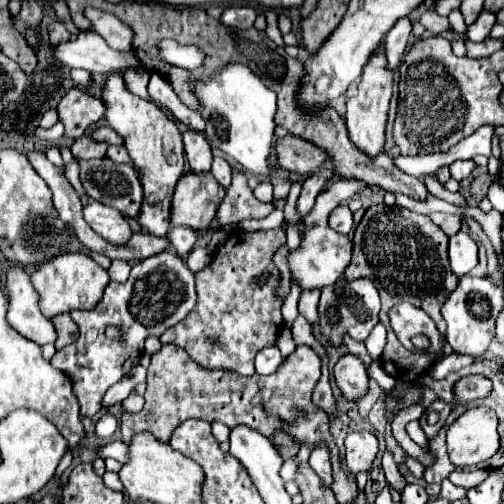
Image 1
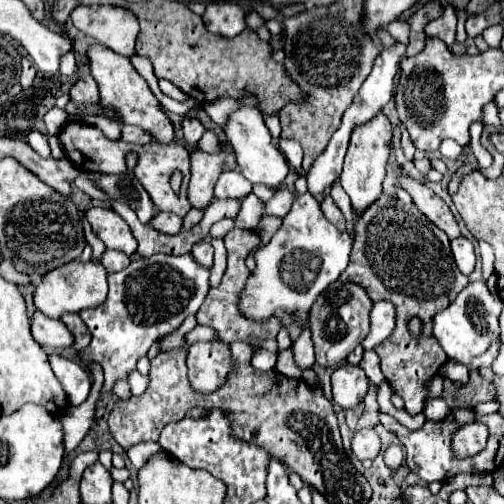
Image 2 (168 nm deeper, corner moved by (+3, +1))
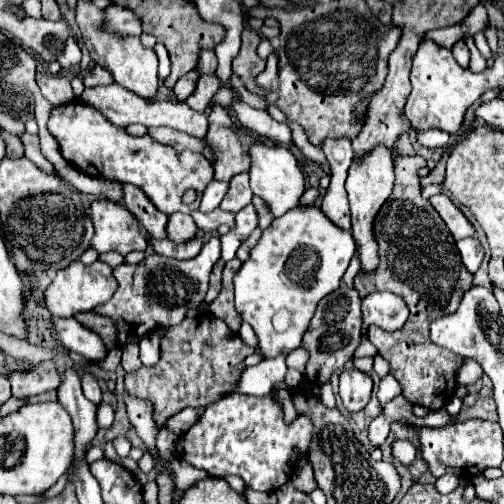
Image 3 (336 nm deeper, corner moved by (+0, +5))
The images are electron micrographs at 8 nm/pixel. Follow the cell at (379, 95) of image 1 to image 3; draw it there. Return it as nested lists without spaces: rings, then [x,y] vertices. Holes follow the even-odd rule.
[[[377,144],[371,148],[371,152],[353,158],[353,164],[349,166],[349,176],[345,182],[347,194],[349,194],[349,206],[351,206],[351,224],[353,224],[353,238],[359,244],[359,258],[361,258],[361,268],[365,272],[377,268],[377,242],[373,238],[373,218],[379,212],[381,204],[389,198],[391,188],[393,188],[393,154],[391,148]]]

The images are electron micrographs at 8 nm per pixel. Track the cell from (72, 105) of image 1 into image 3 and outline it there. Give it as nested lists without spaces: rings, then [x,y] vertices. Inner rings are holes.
[[[95,66],[95,68],[83,78],[83,84],[85,84],[87,88],[91,88],[91,86],[109,86],[111,82],[113,82],[111,74],[109,74],[105,68],[101,68],[101,66]]]

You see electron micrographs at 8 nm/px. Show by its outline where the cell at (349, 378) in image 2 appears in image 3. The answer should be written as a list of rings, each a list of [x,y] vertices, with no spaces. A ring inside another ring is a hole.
[[[347,368],[339,376],[339,396],[343,400],[343,406],[349,412],[359,412],[367,406],[369,396],[373,390],[373,380],[369,374],[357,370],[357,368]]]

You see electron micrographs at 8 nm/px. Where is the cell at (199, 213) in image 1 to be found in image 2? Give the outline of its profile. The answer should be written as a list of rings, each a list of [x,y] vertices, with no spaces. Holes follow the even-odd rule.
[[[220,142],[222,150],[208,154],[202,150],[194,150],[190,154],[190,162],[192,162],[192,178],[190,178],[190,188],[188,188],[188,196],[190,196],[190,204],[194,208],[206,208],[210,204],[210,200],[214,198],[214,184],[218,180],[218,176],[226,170],[234,170],[236,168],[236,160],[234,156],[228,152],[228,148]]]

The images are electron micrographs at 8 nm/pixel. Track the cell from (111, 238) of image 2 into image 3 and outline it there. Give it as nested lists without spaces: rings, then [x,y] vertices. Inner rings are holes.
[[[95,200],[91,204],[91,220],[95,226],[91,246],[97,252],[115,250],[125,256],[127,252],[143,252],[147,248],[147,238],[139,230],[139,222],[123,204],[111,200]]]

